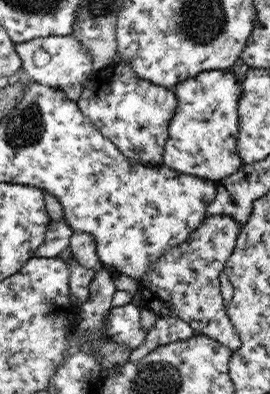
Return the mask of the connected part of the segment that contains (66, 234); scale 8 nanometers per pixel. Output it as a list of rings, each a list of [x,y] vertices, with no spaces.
[[[66,218],[51,220],[42,244],[36,248],[34,257],[45,259],[60,257],[63,251],[68,249],[73,233],[74,230],[66,222]]]

